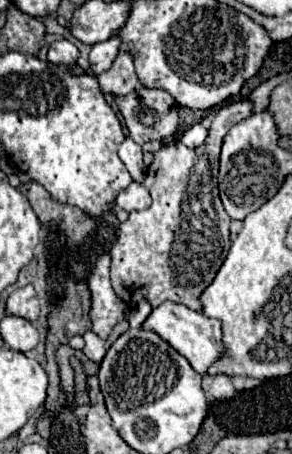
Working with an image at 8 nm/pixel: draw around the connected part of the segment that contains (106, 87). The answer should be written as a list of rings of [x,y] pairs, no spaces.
[[[120,53],[114,61],[114,65],[98,75],[100,81],[100,89],[106,95],[116,95],[116,97],[124,97],[128,93],[132,93],[140,81],[134,73],[134,61],[130,53]]]

